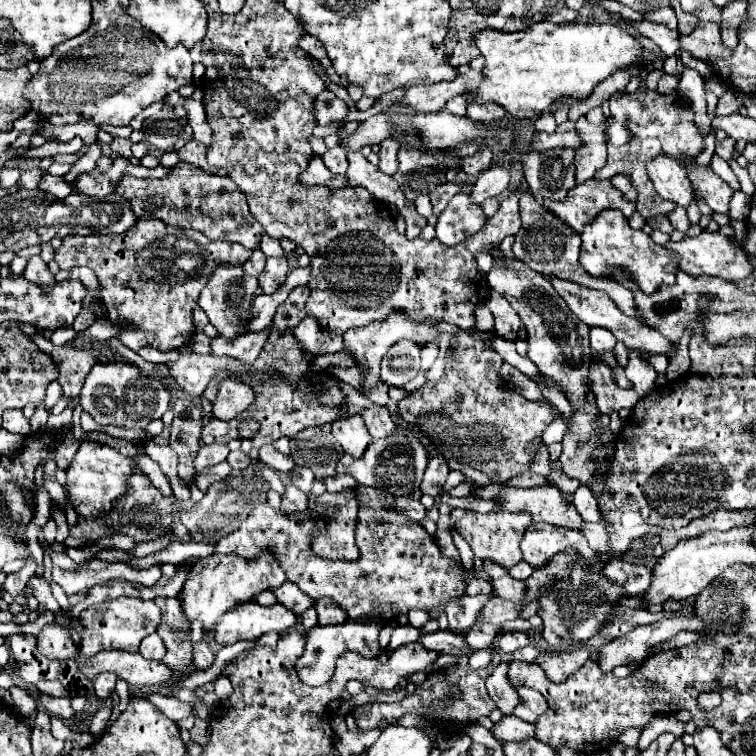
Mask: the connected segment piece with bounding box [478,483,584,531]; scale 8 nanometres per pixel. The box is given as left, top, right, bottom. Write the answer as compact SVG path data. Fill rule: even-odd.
M492 483L488 487L478 487L478 493L482 495L482 499L502 495L502 501L496 505L498 509L528 511L532 513L532 523L542 521L572 531L584 531L584 519L574 509L574 505L564 499L564 493L556 487L516 489Z

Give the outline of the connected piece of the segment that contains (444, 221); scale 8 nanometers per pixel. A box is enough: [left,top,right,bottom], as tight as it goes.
[436,193,486,245]

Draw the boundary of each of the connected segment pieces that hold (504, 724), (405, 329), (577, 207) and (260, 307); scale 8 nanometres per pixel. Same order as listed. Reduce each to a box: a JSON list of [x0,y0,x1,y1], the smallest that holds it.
[[490,715,534,741],[344,311,436,387],[544,179,636,233],[248,285,292,331]]

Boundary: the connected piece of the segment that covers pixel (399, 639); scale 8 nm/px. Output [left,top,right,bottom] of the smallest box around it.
[386,624,422,655]

